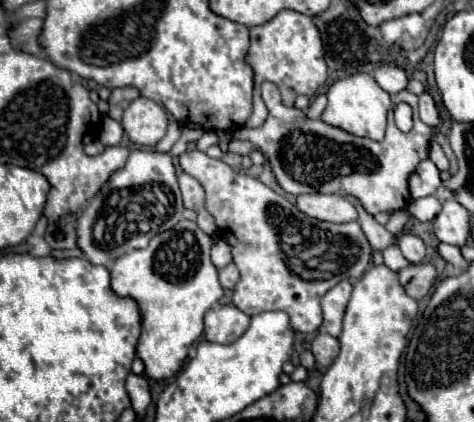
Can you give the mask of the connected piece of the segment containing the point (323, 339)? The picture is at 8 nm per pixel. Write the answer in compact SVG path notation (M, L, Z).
M320 332L312 340L312 354L320 366L330 366L334 362L334 358L338 356L338 352L340 352L338 340L326 332Z

